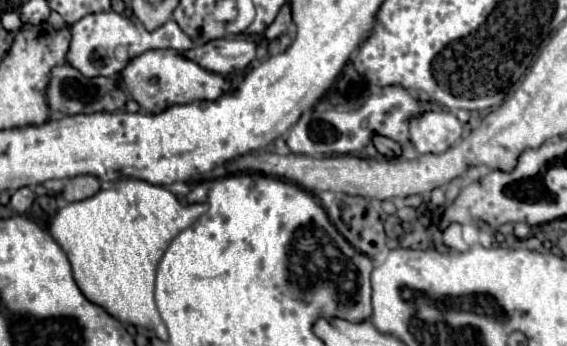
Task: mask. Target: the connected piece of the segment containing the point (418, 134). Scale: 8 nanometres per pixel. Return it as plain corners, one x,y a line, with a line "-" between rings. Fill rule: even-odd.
426,110
410,118
410,146
420,154
440,154
462,138
462,124
448,110

